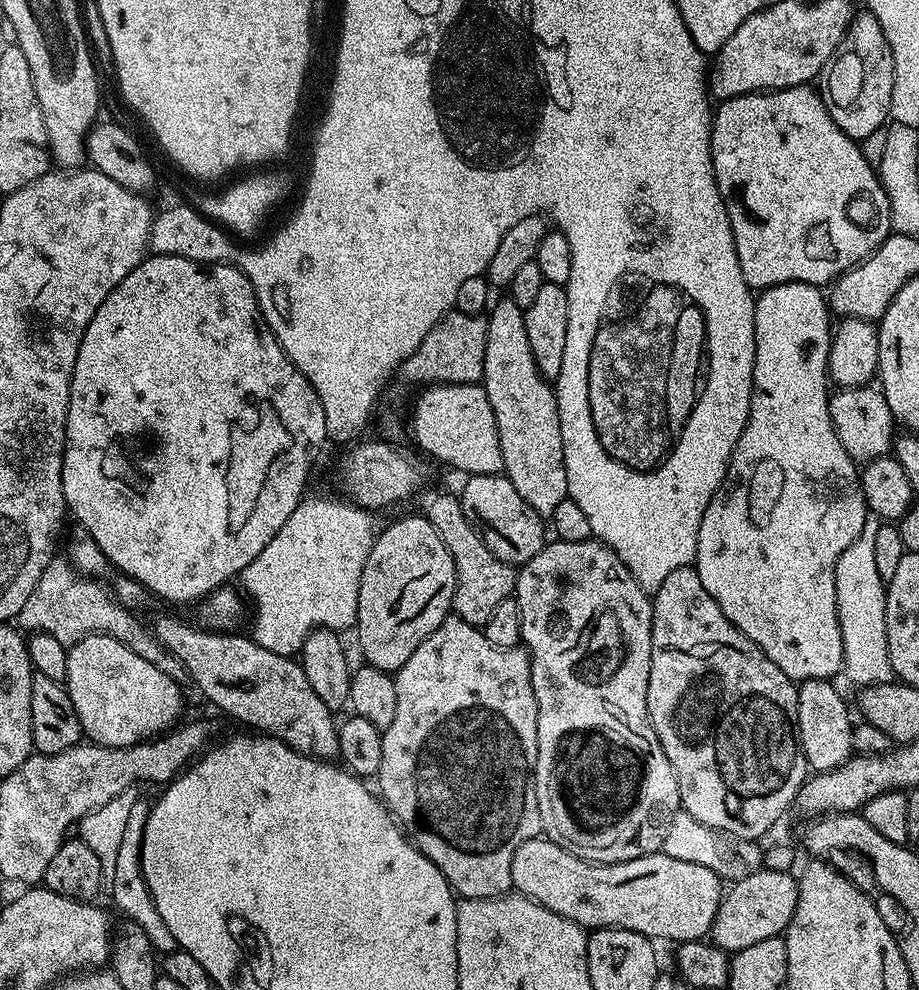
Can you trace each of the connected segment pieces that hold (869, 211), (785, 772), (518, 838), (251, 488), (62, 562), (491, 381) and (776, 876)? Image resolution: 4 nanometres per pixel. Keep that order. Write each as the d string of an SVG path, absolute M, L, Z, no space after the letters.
M799 84L793 88L777 88L762 92L747 92L744 96L735 96L723 101L715 109L712 118L712 165L714 178L718 182L718 190L724 199L726 214L730 218L730 230L734 234L738 266L742 270L742 278L746 278L749 288L753 290L763 290L775 284L785 284L795 280L817 286L831 285L837 276L861 264L892 232L890 202L886 198L884 187L880 185L877 169L866 162L859 143L850 139L834 122L834 118L830 118L823 98L812 84Z
M695 567L679 568L673 570L666 582L658 586L658 590L651 597L652 601L652 657L650 658L650 682L646 690L648 699L648 717L654 726L654 734L658 734L658 742L670 758L670 766L674 766L674 774L680 783L680 807L683 811L690 813L698 823L706 825L708 828L717 830L719 833L727 834L740 842L756 842L759 836L764 836L780 819L784 816L784 811L790 809L796 803L796 796L800 792L800 787L810 775L810 769L804 751L800 745L800 736L796 733L796 719L798 718L798 694L796 693L797 681L790 679L746 634L742 634L722 614L718 602L706 594L706 586L698 578Z
M460 616L448 617L410 654L406 666L394 673L398 690L398 710L394 713L394 722L382 732L382 766L378 777L379 795L389 813L398 821L401 829L416 849L448 879L453 893L466 900L485 900L502 896L513 891L510 864L514 862L514 850L530 838L541 835L540 815L538 814L538 794L536 793L536 759L538 758L538 702L534 698L534 686L530 674L528 649L523 646L499 648L486 642L483 631L477 625L466 622Z
M152 254L141 260L139 266L134 270L130 270L130 274L126 274L126 278L122 278L122 282L118 282L118 286L108 295L106 302L102 302L102 306L98 306L98 310L82 338L82 346L78 350L78 358L74 362L74 370L72 371L68 421L64 431L64 465L62 466L64 503L67 511L71 515L73 512L76 515L77 522L84 527L81 529L91 540L98 542L102 554L117 573L138 581L143 588L148 589L153 597L161 596L162 599L169 600L172 604L188 604L191 600L199 602L205 596L216 591L217 588L225 587L229 582L232 582L228 580L235 581L244 571L244 568L250 566L250 562L254 562L254 558L258 558L258 554L262 554L262 550L266 550L266 542L270 542L270 538L274 538L274 534L278 534L278 530L282 530L282 522L286 522L286 518L290 518L290 514L294 514L294 510L300 505L300 501L305 495L304 487L308 484L308 475L312 472L312 463L315 462L320 447L326 444L327 440L326 414L322 410L322 402L318 398L314 386L310 386L307 378L296 369L296 365L284 353L282 346L276 340L276 336L268 328L268 323L260 312L260 304L256 300L256 291L252 289L252 283L246 278L246 274L242 274L239 268L231 262L200 264L197 260L182 258L181 256Z
M58 554L47 564L33 593L26 598L17 616L17 625L29 633L48 633L67 648L84 637L97 635L114 638L128 646L134 654L141 655L146 662L153 663L164 674L169 674L177 683L185 683L188 680L185 667L156 640L155 633L138 622L135 618L137 615L116 600L111 589L103 584L103 581L81 576L71 567L71 561L65 555Z
M510 296L491 305L487 313L486 359L483 363L481 383L490 398L494 410L494 422L498 426L498 446L502 446L503 475L522 494L526 502L541 518L551 518L558 502L568 499L566 482L566 462L562 454L562 426L558 422L558 406L553 385L541 375L530 350L529 338L526 335L525 311L517 306Z
M761 867L759 870L744 876L731 885L732 889L723 893L718 914L712 923L711 943L734 954L754 946L754 942L763 942L788 930L788 923L798 902L798 880L792 872L770 870Z

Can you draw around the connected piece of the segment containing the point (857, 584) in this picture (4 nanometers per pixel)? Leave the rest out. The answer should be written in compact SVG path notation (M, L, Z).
M869 514L862 534L838 558L834 586L836 613L842 634L844 651L843 675L848 675L856 686L886 684L893 679L890 658L886 650L886 584L878 576L874 562L874 538L881 521Z

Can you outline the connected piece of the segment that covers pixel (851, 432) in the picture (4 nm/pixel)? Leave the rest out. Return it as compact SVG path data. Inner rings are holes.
M879 387L840 388L833 391L828 401L828 409L834 430L852 460L877 460L893 451L894 441L898 436L898 425L892 417L890 406L886 406L886 398Z

